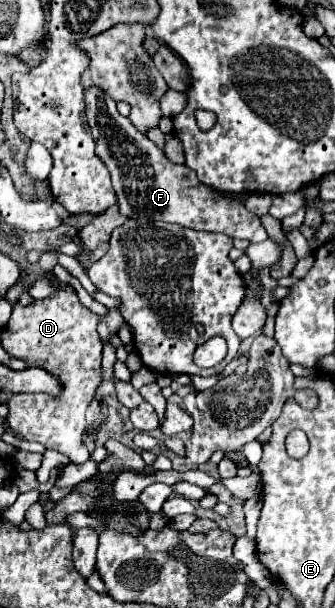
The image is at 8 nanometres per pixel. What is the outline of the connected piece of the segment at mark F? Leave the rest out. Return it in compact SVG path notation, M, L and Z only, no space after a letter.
M85 89L85 105L89 129L97 141L95 151L109 167L123 215L137 221L167 221L199 231L225 233L233 239L247 239L251 243L267 239L257 215L249 213L239 199L207 189L193 169L171 163L149 137L143 137L127 117L119 115L115 101L107 97L103 89Z

